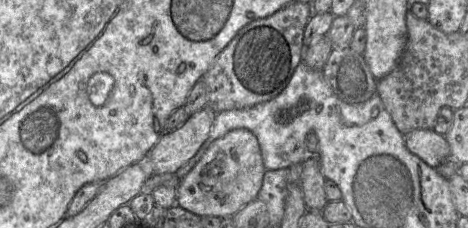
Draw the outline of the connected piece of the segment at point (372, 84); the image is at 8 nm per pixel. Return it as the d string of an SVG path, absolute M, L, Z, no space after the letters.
M349 46L333 48L322 71L336 96L345 103L363 103L377 93L378 80L372 75L364 56L354 52Z

